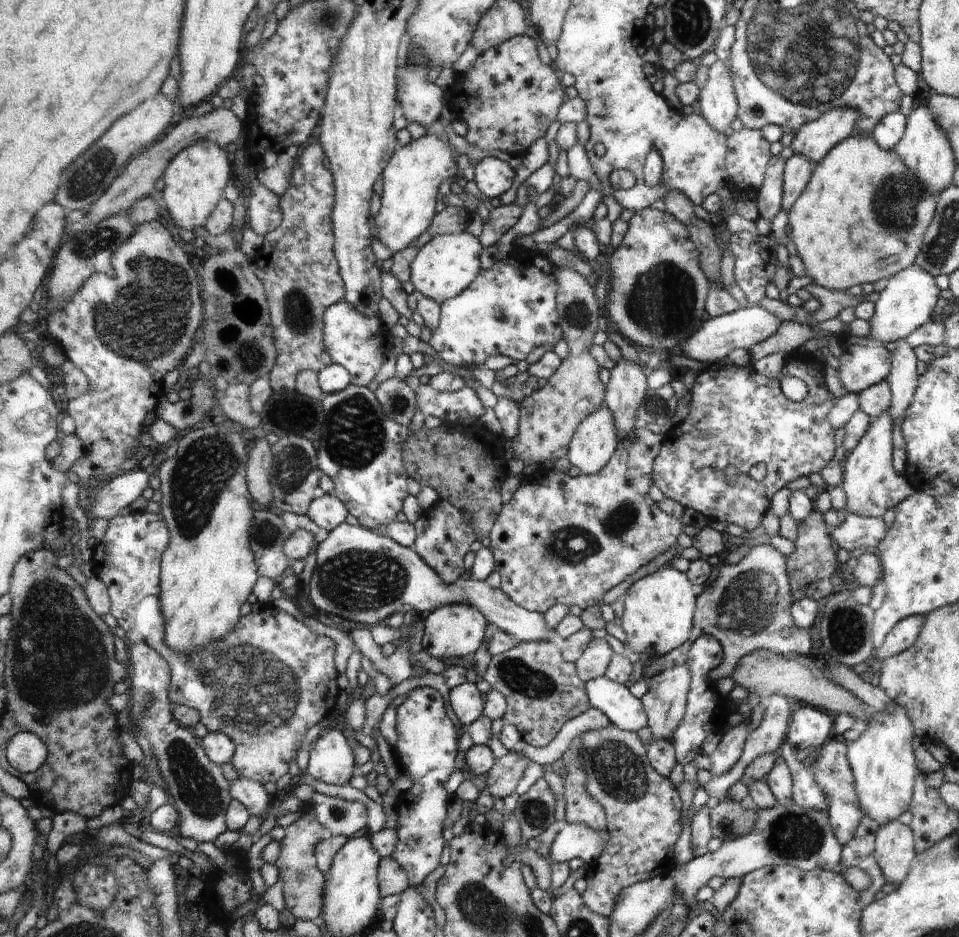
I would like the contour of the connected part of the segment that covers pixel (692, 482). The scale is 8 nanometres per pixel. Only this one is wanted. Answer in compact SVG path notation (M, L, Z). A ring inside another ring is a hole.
M801 350L791 354L787 358L787 366L781 370L781 378L791 376L805 384L807 394L799 402L791 402L781 394L781 380L769 380L757 374L753 366L737 368L735 372L723 372L717 368L717 364L709 364L707 370L697 372L693 388L689 390L689 414L679 426L663 430L663 452L655 456L653 484L665 496L665 500L677 502L681 508L695 510L707 520L737 524L753 532L763 520L771 500L775 500L783 488L791 488L795 480L803 480L805 476L815 476L825 464L831 464L831 460L835 460L835 452L839 452L839 444L835 444L835 430L829 428L825 416L831 408L831 402L835 402L835 392L831 392L827 384L819 386L811 364L815 362L805 350ZM727 464L739 468L739 480L733 484L725 484L723 480L723 468ZM757 464L765 466L765 476L761 480L753 480L749 476L749 470Z

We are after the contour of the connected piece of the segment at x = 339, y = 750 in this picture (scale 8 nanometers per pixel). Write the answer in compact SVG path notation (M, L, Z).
M329 728L311 744L309 774L315 780L333 786L349 784L349 780L357 774L351 744L339 730Z

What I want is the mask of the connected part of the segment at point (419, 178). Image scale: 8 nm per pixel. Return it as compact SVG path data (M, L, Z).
M425 134L421 140L399 148L383 176L383 204L377 218L373 218L373 236L379 244L393 254L413 246L417 238L431 228L437 216L437 200L441 198L439 186L457 174L461 174L461 170L453 160L451 148L435 134Z

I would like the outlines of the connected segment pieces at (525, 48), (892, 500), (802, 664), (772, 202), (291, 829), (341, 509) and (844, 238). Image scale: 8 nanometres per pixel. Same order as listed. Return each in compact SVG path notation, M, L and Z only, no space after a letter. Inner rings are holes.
M517 36L497 48L487 50L485 54L479 56L473 70L465 78L457 78L455 86L447 92L451 96L453 112L459 112L461 108L461 118L469 124L467 140L471 142L471 146L475 144L475 148L477 146L491 148L507 152L509 156L515 158L523 158L527 152L531 152L537 140L545 138L549 126L557 122L559 106L563 102L563 90L559 84L561 74L553 64L543 64L537 46L539 44L531 36Z
M889 408L881 414L869 418L867 430L861 434L857 444L847 452L843 466L843 484L841 490L847 498L847 510L849 514L863 514L863 516L883 516L887 510L893 510L897 504L903 504L907 496L913 492L911 484L903 480L901 476L895 476L891 468L891 414Z
M755 648L755 652L749 652L747 656L743 656L743 660L739 660L739 668L735 668L735 674L731 676L731 680L735 686L745 688L747 692L757 694L759 698L765 698L769 694L791 696L791 698L803 702L803 706L819 708L823 712L829 712L831 716L839 714L839 712L847 712L859 724L863 720L867 720L867 714L869 714L869 710L857 698L853 698L843 688L835 686L825 676L823 670L815 668L815 662L809 656L801 656L801 654L797 654L795 658L787 658L769 648Z
M775 154L769 158L765 166L763 184L757 196L757 214L765 220L771 220L775 212L781 208L783 200L783 170L785 170L785 158Z
M307 806L299 812L301 816L283 828L285 836L279 840L279 856L275 860L275 866L279 870L279 882L283 888L283 900L287 906L287 912L293 914L293 918L305 918L315 920L321 918L323 906L323 888L325 888L325 876L317 868L317 848L319 842L331 838L333 834L327 830L327 826L321 824L317 818L317 810L313 806Z
M319 494L319 498L311 504L311 512L309 518L311 522L323 530L325 534L335 530L337 526L345 524L345 520L349 518L349 510L343 506L343 502L337 496L329 496L329 494Z
M855 132L815 162L803 192L789 208L789 234L797 256L803 260L805 274L813 278L813 284L831 292L845 290L853 284L869 288L869 284L881 278L887 280L889 276L903 272L905 266L911 268L911 264L915 264L919 252L923 252L925 232L935 218L937 204L939 192L929 192L893 150L879 148L871 134Z

